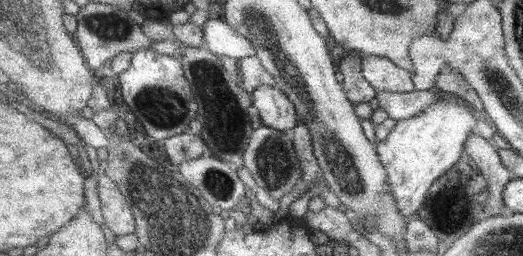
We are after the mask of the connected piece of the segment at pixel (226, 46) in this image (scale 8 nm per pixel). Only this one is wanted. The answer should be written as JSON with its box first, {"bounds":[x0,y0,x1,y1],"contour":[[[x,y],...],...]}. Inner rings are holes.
{"bounds":[203,19,256,59],"contour":[[[208,19],[203,30],[205,44],[215,55],[236,59],[256,55],[250,39],[234,30],[225,20]]]}

